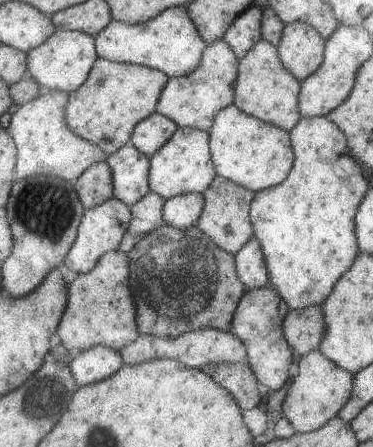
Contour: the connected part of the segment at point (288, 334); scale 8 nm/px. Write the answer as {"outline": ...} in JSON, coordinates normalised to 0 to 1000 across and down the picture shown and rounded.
{"outline":[[[853,682],[772,691],[753,734],[764,765],[799,803],[855,776],[869,738],[863,694]]]}

